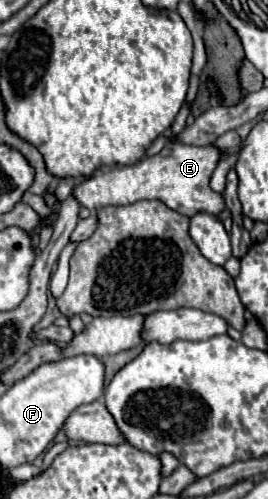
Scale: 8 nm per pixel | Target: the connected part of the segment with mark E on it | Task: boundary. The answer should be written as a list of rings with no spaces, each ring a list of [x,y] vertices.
[[[169,144],[169,148],[161,150],[157,156],[149,156],[149,160],[139,160],[133,166],[115,166],[105,172],[95,174],[91,180],[75,186],[77,200],[93,210],[103,206],[125,206],[139,200],[161,200],[171,210],[181,212],[185,216],[193,216],[197,212],[221,214],[227,210],[223,194],[211,190],[209,180],[211,174],[221,160],[223,150],[217,146],[185,146],[185,144]]]

